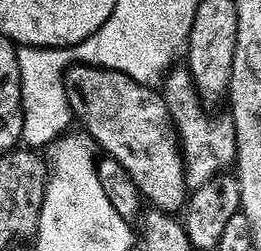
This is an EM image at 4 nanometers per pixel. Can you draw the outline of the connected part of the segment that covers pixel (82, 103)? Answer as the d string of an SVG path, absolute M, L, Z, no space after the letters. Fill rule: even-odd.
M73 65L63 73L63 83L74 121L83 125L80 127L94 140L96 147L106 157L120 162L125 172L133 176L133 184L137 184L140 195L156 210L182 211L189 187L183 171L179 139L175 127L171 125L171 114L167 111L162 93L146 82L138 82L121 72L106 70L100 66Z

